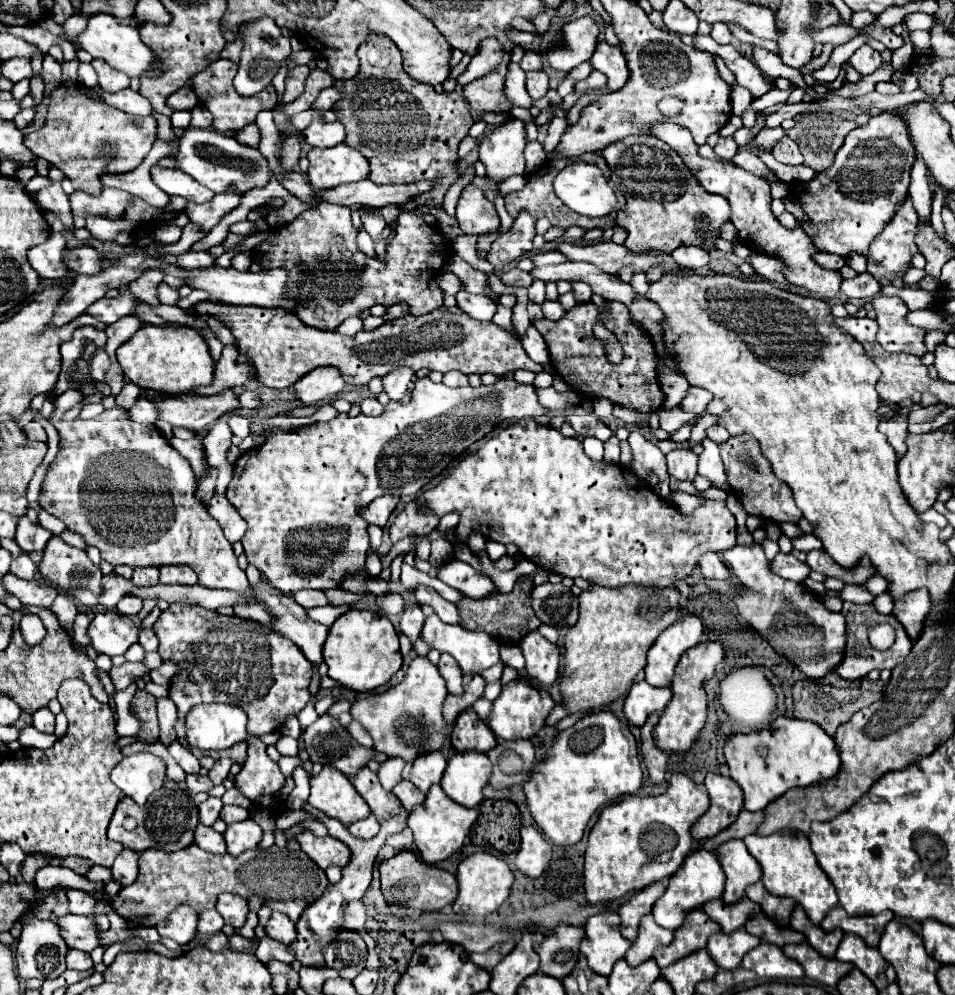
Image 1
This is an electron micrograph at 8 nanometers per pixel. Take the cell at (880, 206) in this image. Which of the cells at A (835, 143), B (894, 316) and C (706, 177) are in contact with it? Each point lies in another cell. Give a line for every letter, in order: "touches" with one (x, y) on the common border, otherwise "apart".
A: touches (838, 150)
B: apart
C: touches (810, 237)

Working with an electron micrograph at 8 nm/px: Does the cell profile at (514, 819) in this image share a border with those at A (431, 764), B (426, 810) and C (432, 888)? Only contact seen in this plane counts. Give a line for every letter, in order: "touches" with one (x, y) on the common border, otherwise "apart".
A: apart
B: touches (473, 824)
C: apart

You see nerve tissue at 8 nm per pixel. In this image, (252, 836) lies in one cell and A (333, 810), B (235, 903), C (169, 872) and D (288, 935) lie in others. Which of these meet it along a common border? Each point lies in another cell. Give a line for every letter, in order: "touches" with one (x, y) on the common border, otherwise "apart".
A: apart
B: apart
C: touches (242, 852)
D: apart

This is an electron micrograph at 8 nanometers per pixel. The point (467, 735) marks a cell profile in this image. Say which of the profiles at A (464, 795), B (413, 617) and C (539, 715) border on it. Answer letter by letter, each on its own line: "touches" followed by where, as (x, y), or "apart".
A: touches (471, 750)
B: apart
C: touches (492, 730)

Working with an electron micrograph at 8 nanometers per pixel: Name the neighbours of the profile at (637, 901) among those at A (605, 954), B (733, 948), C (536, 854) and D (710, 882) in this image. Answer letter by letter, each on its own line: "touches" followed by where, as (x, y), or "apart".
A: touches (619, 928)
B: apart
C: apart
D: touches (659, 897)

